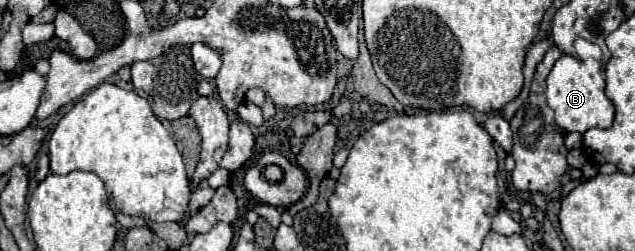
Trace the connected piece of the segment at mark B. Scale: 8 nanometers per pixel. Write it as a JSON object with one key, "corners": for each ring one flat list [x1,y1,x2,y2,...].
{"corners":[[576,39,576,53,578,55,562,55,552,71,546,77,546,103,556,113,556,123,572,133,584,133,590,127,610,127,614,121,614,105,606,97,604,87,604,67,602,67,602,53,596,43,588,43,586,39]]}

